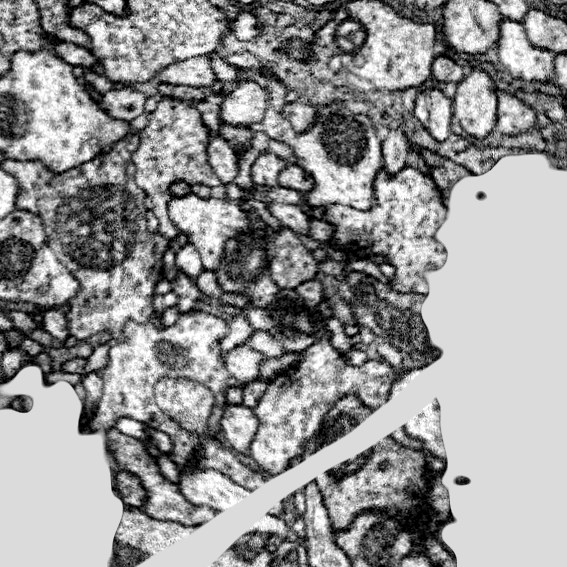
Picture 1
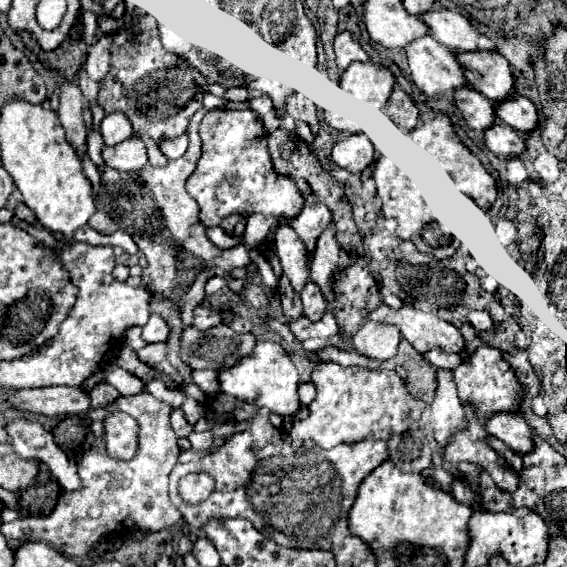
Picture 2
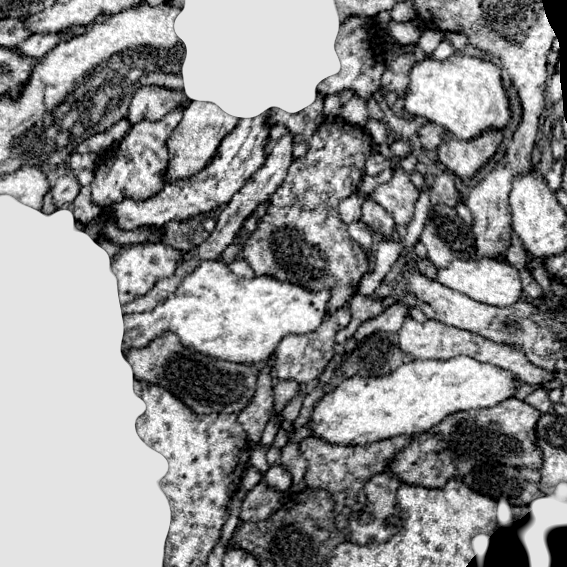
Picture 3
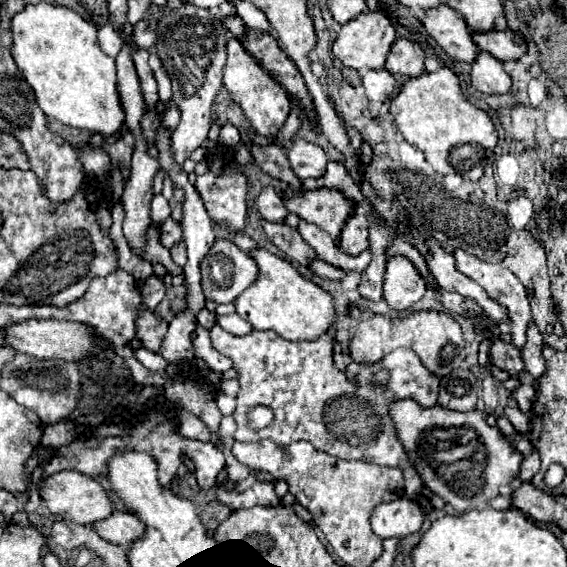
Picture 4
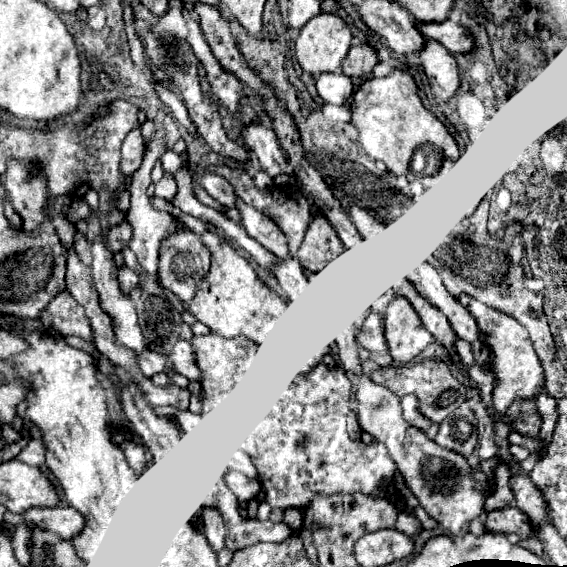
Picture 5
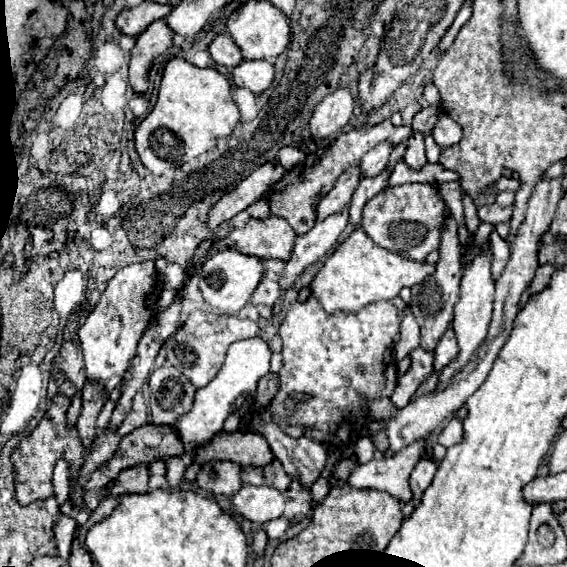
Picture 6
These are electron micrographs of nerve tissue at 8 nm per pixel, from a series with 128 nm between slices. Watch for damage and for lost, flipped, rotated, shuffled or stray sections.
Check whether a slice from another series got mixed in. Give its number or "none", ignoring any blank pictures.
3

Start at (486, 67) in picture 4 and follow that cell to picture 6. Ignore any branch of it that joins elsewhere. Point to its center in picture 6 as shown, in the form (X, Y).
(157, 38)

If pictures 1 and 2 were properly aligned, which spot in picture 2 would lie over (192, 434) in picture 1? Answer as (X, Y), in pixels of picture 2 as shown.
(79, 439)

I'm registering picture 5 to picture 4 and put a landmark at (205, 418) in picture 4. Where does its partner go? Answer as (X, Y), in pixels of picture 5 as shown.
(173, 422)

